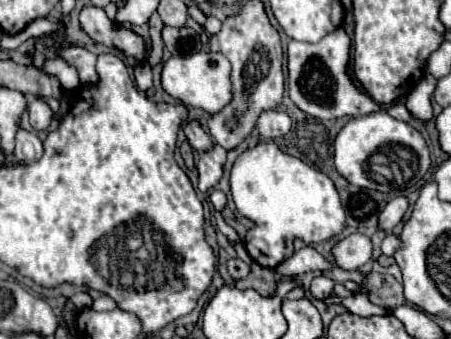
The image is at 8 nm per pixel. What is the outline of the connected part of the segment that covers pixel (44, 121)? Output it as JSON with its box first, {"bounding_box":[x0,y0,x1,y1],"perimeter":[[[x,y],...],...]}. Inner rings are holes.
{"bounding_box":[28,98,52,130],"perimeter":[[[40,98],[32,100],[32,102],[28,104],[28,114],[30,114],[30,124],[32,124],[32,128],[36,128],[36,130],[46,130],[46,128],[50,126],[52,110],[50,110],[50,106],[48,106],[44,100],[40,100]]]}

